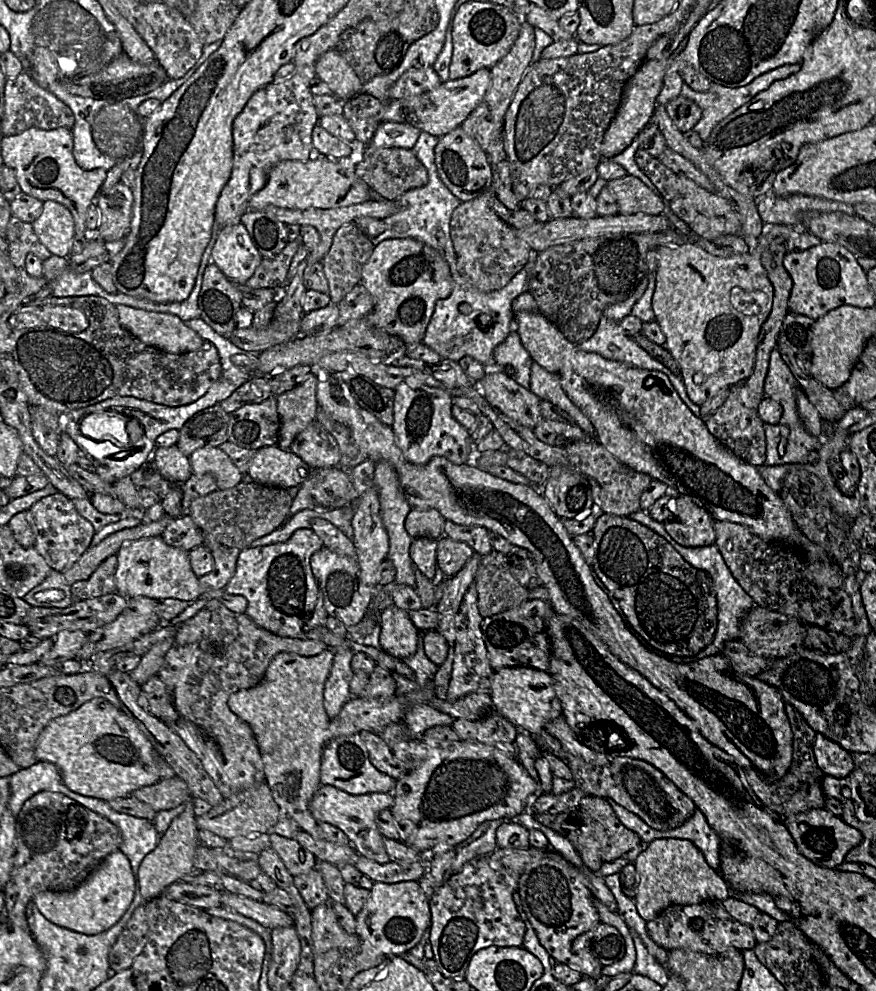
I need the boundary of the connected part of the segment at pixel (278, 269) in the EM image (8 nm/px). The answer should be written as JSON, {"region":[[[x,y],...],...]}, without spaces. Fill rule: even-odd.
{"region":[[[300,240],[289,242],[274,258],[262,259],[254,274],[245,283],[247,287],[277,290],[284,285],[291,261],[301,246]]]}

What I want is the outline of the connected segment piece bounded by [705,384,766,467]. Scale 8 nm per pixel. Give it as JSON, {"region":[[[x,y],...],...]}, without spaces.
{"region":[[[741,384],[729,387],[729,393],[724,403],[715,413],[705,420],[708,431],[729,451],[744,462],[760,467],[765,464],[766,440],[763,422],[757,410],[752,410],[743,405],[740,399]]]}

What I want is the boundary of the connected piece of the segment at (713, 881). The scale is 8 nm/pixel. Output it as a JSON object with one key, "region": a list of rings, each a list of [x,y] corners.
{"region":[[[656,839],[645,845],[645,849],[634,861],[634,866],[638,877],[635,906],[646,923],[671,905],[722,902],[732,895],[720,873],[706,863],[702,852],[689,840]]]}

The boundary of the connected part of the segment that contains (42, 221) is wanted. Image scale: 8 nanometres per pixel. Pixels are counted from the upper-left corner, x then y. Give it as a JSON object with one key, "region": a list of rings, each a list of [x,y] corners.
{"region":[[[53,200],[45,201],[41,215],[32,224],[41,243],[53,255],[71,255],[75,225],[73,216],[66,206]]]}

